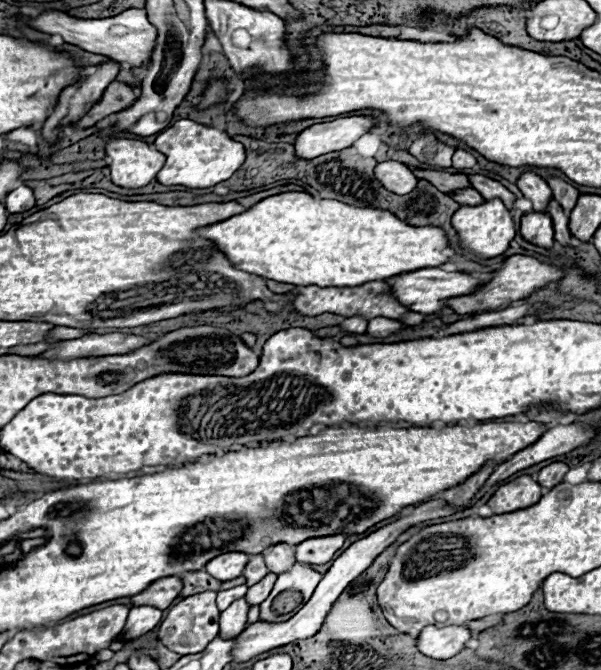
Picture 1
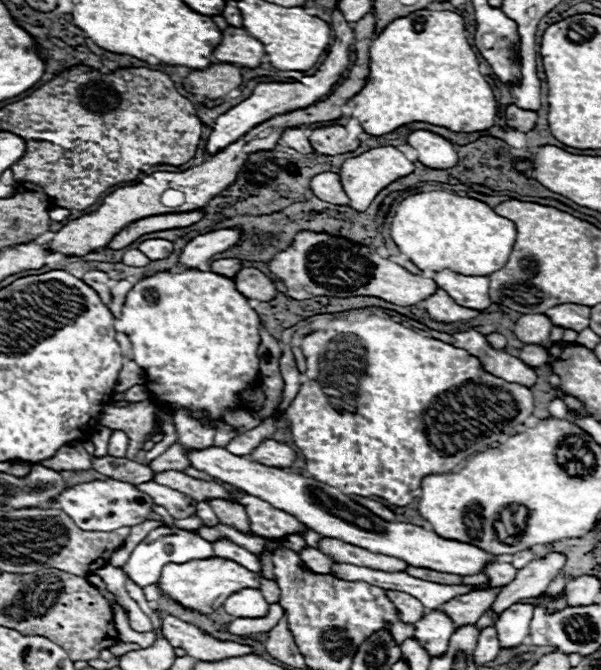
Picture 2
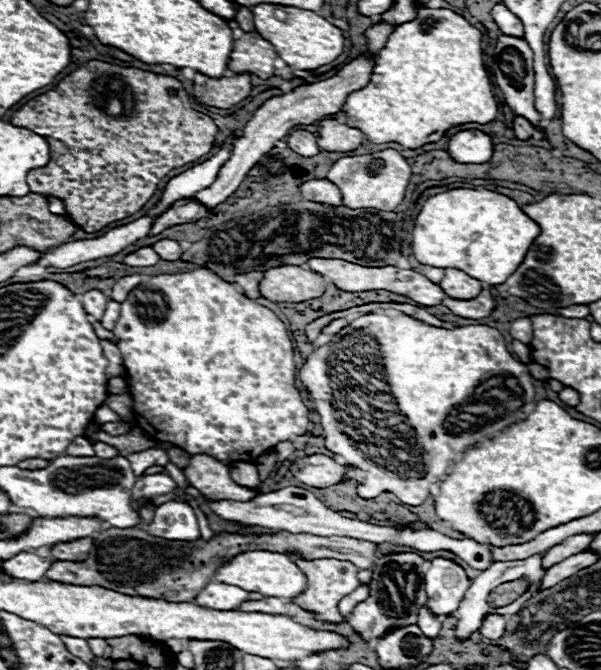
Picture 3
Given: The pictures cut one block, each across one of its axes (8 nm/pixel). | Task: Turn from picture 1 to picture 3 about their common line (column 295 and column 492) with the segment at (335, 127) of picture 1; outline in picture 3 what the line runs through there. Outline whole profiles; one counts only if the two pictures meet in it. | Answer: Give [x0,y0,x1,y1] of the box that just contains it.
[446,130,494,164]

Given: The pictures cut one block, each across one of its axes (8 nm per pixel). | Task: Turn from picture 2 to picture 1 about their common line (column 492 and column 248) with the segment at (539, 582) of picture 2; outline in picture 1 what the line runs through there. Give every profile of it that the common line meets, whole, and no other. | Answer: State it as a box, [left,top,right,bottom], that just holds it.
[220,598,250,638]

